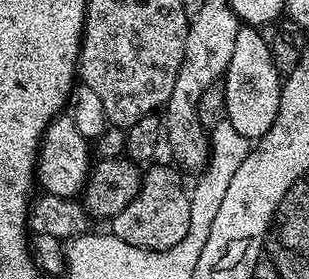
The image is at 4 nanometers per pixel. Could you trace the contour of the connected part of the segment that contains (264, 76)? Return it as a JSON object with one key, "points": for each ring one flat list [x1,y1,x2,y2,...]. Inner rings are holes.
{"points":[[249,25,239,26,236,33,236,49,232,49,232,61,228,61,228,69,224,76,226,100,228,101,227,120,232,129,257,141,272,129,272,121,276,121,276,113,280,113,280,97,282,96,283,76,278,74,272,61,270,39,262,36,259,28]]}

